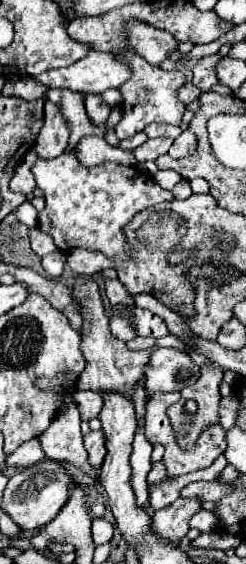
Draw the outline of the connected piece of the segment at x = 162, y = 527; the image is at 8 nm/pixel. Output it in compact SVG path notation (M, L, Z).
M179 497L175 503L171 503L165 509L159 509L153 513L153 531L157 531L165 543L177 547L179 541L189 531L189 519L195 511L199 511L201 505L195 499L183 499Z

